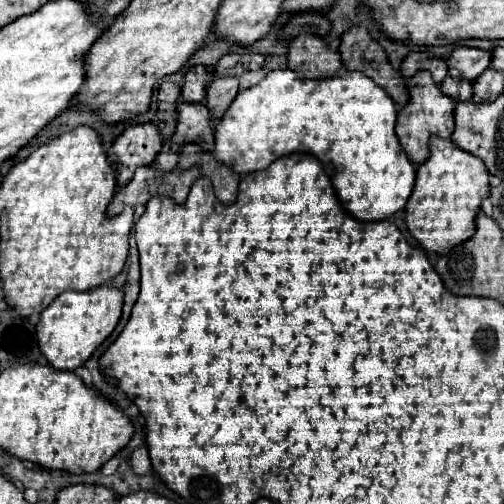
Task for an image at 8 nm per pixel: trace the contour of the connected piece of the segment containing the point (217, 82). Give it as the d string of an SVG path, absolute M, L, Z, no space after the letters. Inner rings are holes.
M235 77L213 79L209 83L205 105L211 111L211 119L221 119L223 117L223 113L229 109L229 105L233 103L233 99L239 91L237 85L239 85L239 79L235 79Z

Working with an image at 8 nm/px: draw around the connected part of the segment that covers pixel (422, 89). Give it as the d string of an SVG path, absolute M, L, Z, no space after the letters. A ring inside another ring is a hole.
M419 71L417 75L413 75L411 79L407 79L407 89L409 89L409 103L399 111L397 115L397 139L405 151L405 155L409 157L411 163L425 163L429 157L429 137L437 135L441 139L449 139L453 133L453 109L455 109L455 101L447 99L447 95L443 95L439 91L439 87L435 85L435 81L431 79L429 73Z

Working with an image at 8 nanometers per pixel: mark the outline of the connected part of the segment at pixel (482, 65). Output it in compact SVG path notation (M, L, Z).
M457 47L447 59L449 75L465 81L475 81L491 63L491 53L473 49L473 47Z

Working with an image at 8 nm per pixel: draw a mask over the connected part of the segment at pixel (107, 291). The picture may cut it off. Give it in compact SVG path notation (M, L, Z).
M95 287L91 291L67 291L59 295L37 323L37 343L49 365L57 371L75 371L113 333L123 307L123 293L115 287Z

